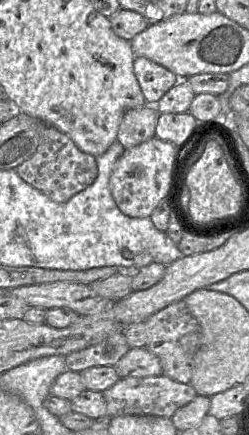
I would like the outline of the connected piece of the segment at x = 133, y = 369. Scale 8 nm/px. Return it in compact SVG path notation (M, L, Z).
M146 347L130 350L114 365L119 378L148 377L163 374L159 358Z

